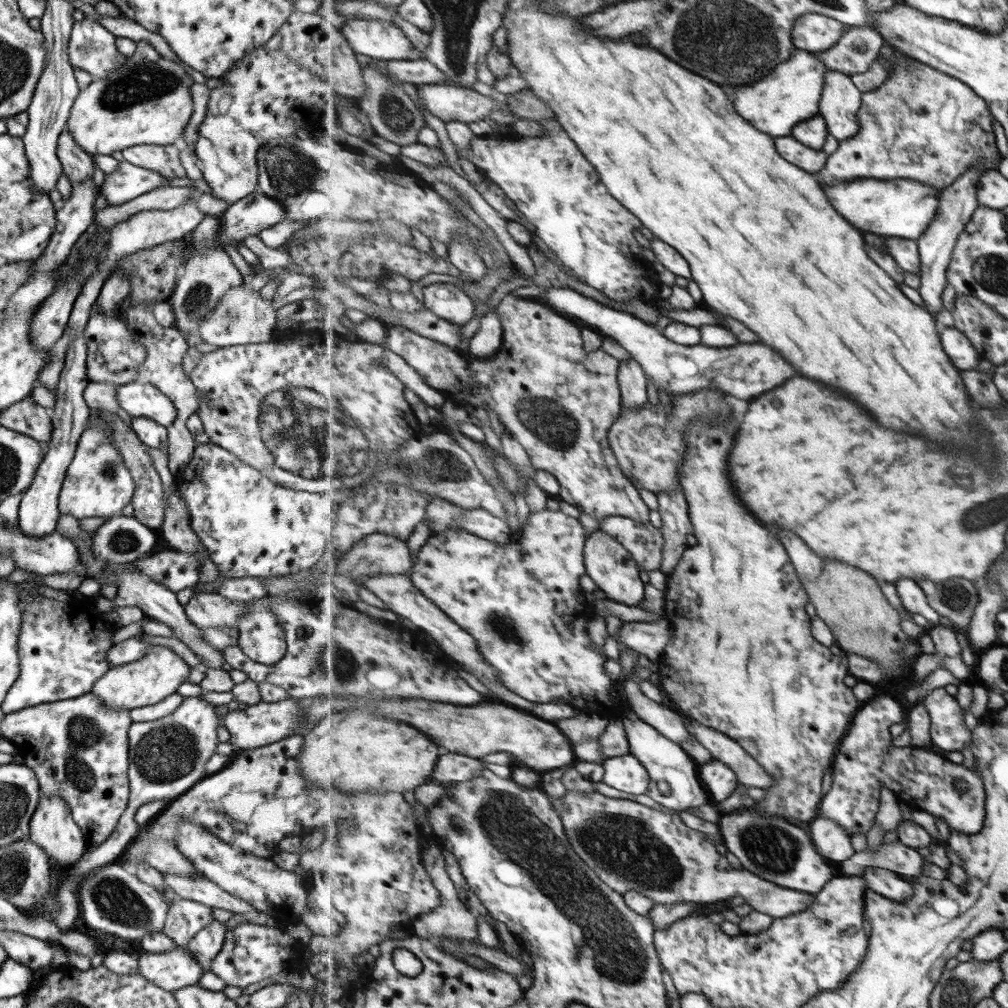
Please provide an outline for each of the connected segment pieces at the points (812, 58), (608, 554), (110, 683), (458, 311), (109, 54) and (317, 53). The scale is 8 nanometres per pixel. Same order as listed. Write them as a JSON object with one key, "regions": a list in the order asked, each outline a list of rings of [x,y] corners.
{"regions":[[[[797,49],[791,58],[773,72],[773,76],[767,76],[765,80],[749,86],[749,88],[725,88],[729,96],[733,96],[733,104],[737,104],[737,112],[745,116],[755,128],[761,128],[761,132],[769,132],[771,136],[790,136],[791,130],[801,122],[813,119],[820,115],[820,102],[824,99],[824,88],[827,85],[828,70],[827,64],[816,55],[817,52],[809,52],[805,49]]],[[[597,529],[586,540],[584,563],[586,574],[596,583],[599,590],[610,600],[625,604],[629,607],[639,607],[645,599],[645,582],[641,580],[640,565],[633,558],[624,544],[621,544],[609,533]]],[[[155,646],[140,660],[125,665],[115,665],[98,678],[91,687],[93,693],[105,708],[111,710],[133,710],[149,706],[175,693],[179,684],[186,682],[190,667],[169,648]]],[[[433,283],[423,288],[425,308],[461,326],[477,316],[476,304],[463,287],[452,283]]],[[[88,17],[73,23],[66,53],[70,67],[87,72],[93,80],[106,78],[126,61],[117,50],[115,36]]],[[[310,7],[306,13],[291,13],[278,28],[277,32],[280,34],[279,49],[285,53],[287,58],[306,68],[306,71],[309,71],[312,75],[322,78],[324,82],[328,84],[335,82],[338,85],[338,92],[344,98],[349,98],[356,102],[361,97],[365,97],[368,91],[368,84],[362,74],[363,59],[354,51],[354,48],[342,33],[339,18],[321,17]]]]}

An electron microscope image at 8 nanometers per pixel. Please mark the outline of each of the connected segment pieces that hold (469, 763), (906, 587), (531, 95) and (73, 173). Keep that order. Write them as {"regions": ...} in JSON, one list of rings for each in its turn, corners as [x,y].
{"regions":[[[[443,752],[443,754],[445,756],[440,756],[436,770],[432,774],[432,778],[439,780],[443,787],[450,786],[454,782],[473,780],[483,774],[485,768],[483,760],[473,760],[454,752]]],[[[901,579],[895,586],[907,612],[922,615],[930,626],[938,625],[939,612],[927,602],[927,596],[917,581]]],[[[529,88],[509,95],[509,104],[510,110],[517,118],[539,122],[555,119],[555,112],[549,108],[549,104],[545,104],[545,101]]],[[[63,128],[59,133],[55,150],[62,173],[71,185],[77,185],[92,176],[93,162],[86,152],[75,145],[67,128]]]]}

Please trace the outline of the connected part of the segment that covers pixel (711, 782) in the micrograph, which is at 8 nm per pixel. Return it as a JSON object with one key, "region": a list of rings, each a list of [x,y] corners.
{"region":[[[715,758],[713,762],[701,766],[701,778],[705,780],[707,790],[713,792],[715,802],[727,800],[737,788],[737,774],[727,764]]]}

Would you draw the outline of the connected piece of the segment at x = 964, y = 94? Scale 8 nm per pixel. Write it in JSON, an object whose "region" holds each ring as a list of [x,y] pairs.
{"region":[[[910,60],[904,64],[895,64],[894,72],[889,73],[887,79],[876,89],[867,91],[863,98],[863,107],[860,109],[861,132],[855,139],[847,140],[840,144],[834,153],[828,157],[826,166],[819,173],[819,180],[830,185],[833,182],[847,182],[847,180],[855,180],[861,178],[875,178],[877,180],[893,180],[893,179],[911,179],[920,180],[923,184],[930,184],[937,190],[944,190],[951,187],[958,181],[960,176],[969,171],[971,165],[981,165],[983,162],[993,163],[999,159],[997,147],[995,147],[995,136],[991,128],[992,114],[989,113],[989,106],[986,101],[978,96],[977,93],[964,81],[948,73],[941,72],[928,64],[917,60]]]}

